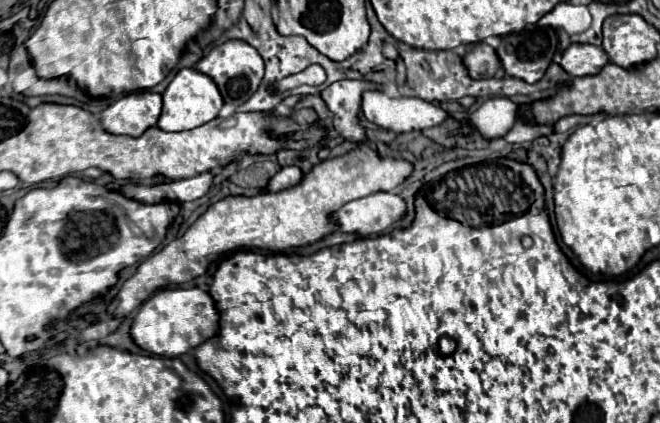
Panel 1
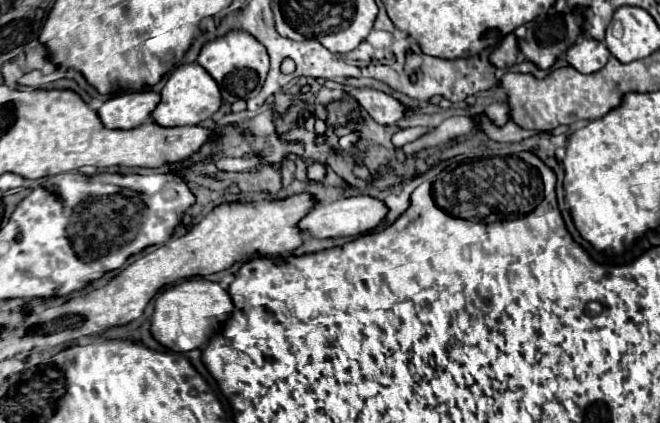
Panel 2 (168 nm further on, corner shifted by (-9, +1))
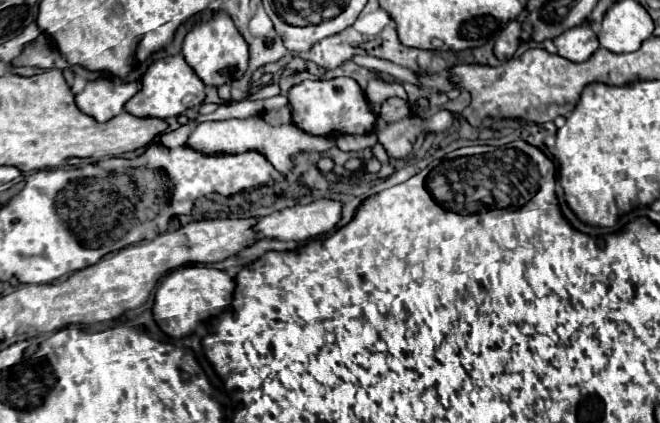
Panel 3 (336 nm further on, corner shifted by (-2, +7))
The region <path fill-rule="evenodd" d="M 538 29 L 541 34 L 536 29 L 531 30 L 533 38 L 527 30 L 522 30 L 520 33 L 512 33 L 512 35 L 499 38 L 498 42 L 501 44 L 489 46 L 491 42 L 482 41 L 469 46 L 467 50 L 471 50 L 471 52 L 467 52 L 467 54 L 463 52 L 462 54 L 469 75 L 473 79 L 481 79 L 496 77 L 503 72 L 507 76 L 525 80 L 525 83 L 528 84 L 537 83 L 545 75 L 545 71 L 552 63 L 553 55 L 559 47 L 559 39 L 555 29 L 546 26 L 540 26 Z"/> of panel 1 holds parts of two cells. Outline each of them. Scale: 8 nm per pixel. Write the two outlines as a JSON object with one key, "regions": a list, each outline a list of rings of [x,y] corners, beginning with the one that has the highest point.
{"regions":[[[[540,26],[531,30],[533,38],[527,30],[512,33],[499,38],[495,44],[498,59],[501,59],[502,72],[507,76],[525,80],[525,83],[537,83],[545,75],[547,67],[558,50],[559,39],[555,29]]],[[[478,42],[469,46],[467,50],[471,52],[462,54],[465,67],[473,79],[496,77],[502,72],[502,63],[501,59],[498,59],[496,47],[493,44],[489,46],[489,43],[491,42]]]]}

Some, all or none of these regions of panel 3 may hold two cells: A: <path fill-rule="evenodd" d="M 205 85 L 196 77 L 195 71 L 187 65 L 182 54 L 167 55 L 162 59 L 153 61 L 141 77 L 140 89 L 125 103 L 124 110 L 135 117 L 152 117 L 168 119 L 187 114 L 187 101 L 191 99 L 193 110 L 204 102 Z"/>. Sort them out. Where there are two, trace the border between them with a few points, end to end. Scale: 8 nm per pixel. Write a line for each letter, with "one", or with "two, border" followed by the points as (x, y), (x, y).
A: one

